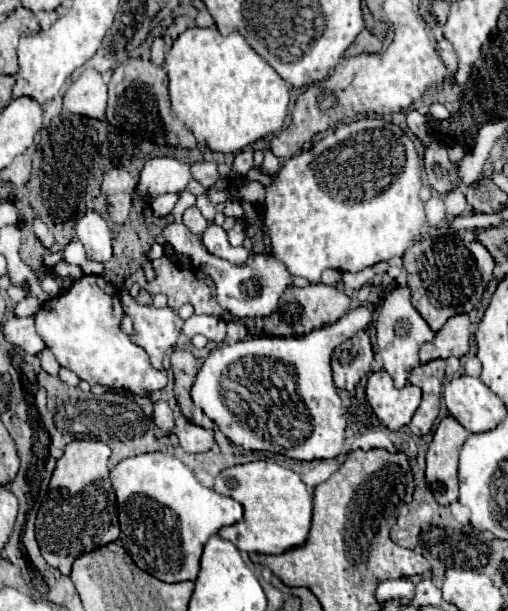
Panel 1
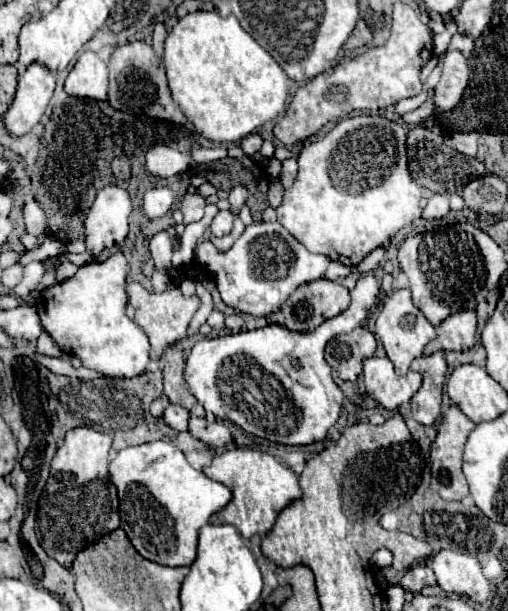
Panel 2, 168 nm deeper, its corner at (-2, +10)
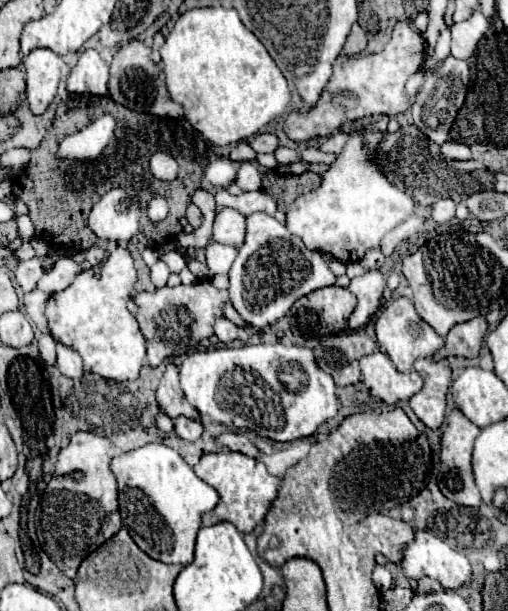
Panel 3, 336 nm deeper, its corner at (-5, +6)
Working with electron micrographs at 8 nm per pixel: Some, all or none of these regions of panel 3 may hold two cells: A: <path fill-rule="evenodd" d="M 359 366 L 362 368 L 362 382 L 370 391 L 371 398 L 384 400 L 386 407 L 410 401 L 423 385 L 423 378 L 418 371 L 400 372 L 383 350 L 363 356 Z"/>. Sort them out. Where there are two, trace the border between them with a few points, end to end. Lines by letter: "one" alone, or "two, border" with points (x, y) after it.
A: one

